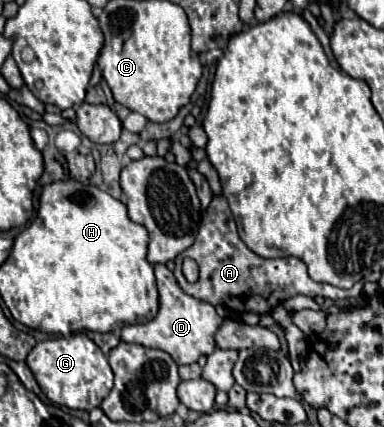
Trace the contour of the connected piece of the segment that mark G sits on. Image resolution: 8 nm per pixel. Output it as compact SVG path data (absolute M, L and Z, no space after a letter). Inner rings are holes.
M85 333L55 337L37 343L27 355L27 365L33 371L43 393L53 403L65 405L69 409L91 411L93 407L101 405L101 401L107 397L107 393L113 387L113 371L105 355Z

